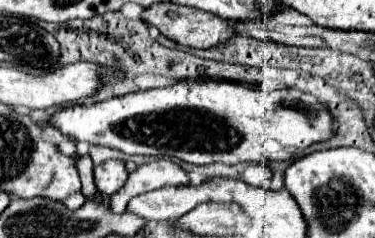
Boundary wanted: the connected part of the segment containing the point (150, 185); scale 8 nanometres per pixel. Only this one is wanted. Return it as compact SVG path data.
M156 159L152 163L146 163L138 167L134 173L130 173L128 181L124 187L110 197L110 209L114 213L122 213L126 209L126 203L146 191L154 191L160 187L178 187L178 185L188 185L188 175L186 171L176 165L170 159Z

